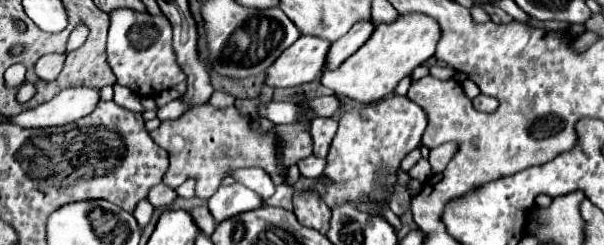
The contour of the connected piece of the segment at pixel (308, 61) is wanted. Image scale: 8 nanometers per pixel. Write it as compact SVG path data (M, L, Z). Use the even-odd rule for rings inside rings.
M302 35L272 63L272 67L266 71L264 85L272 89L284 89L318 79L326 63L328 49L328 41L320 37Z

